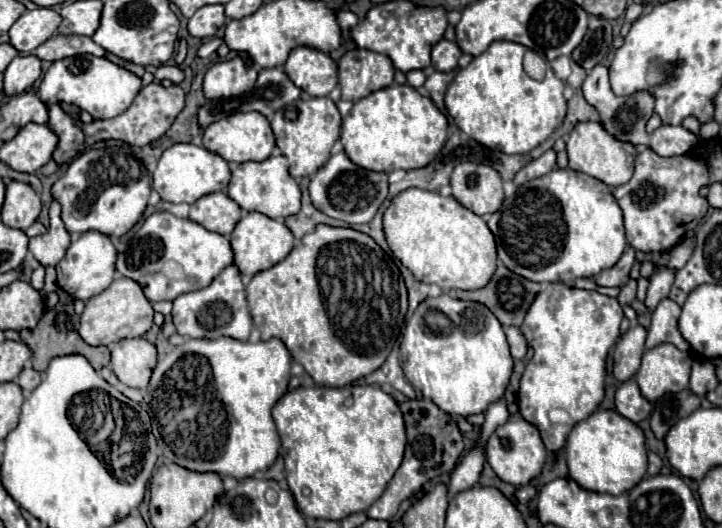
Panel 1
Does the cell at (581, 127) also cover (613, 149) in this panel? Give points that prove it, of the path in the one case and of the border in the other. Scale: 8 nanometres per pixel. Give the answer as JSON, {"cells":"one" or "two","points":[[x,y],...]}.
{"cells":"one","points":[[600,136]]}

